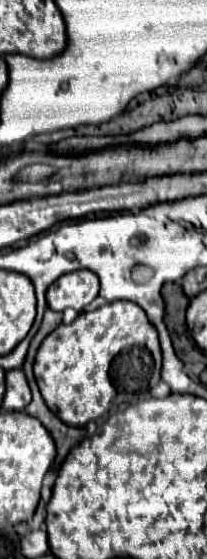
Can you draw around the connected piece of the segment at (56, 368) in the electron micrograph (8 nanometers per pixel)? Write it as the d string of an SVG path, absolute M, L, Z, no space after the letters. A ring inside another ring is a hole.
M119 300L105 304L93 312L81 312L71 324L57 326L39 346L35 356L35 378L45 404L69 426L83 428L87 422L105 416L113 406L145 398L161 380L161 346L157 328L151 326L143 308L133 302Z

